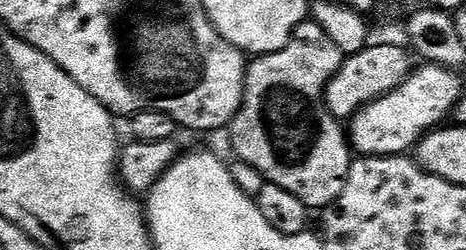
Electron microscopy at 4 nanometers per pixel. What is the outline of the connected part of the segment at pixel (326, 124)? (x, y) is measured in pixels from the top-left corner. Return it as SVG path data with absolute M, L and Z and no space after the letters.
M304 19L301 24L295 28L295 36L283 48L256 56L254 60L247 66L247 90L243 96L243 106L237 111L237 115L231 121L229 126L229 134L231 133L231 145L235 148L234 156L238 160L249 163L249 167L257 167L257 171L261 171L264 182L276 185L277 187L285 187L285 191L293 191L293 195L297 195L297 199L301 199L301 203L307 205L308 210L322 211L327 206L339 198L341 191L345 191L345 183L349 175L349 167L353 160L353 150L349 144L348 134L341 126L340 118L333 116L327 110L324 104L327 96L327 84L333 79L333 75L337 75L337 71L343 65L345 54L341 51L341 47L337 47L337 43L333 43L333 39L329 39L329 35L325 32L314 19Z

